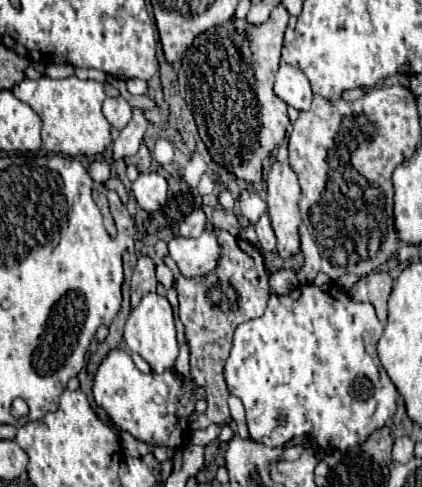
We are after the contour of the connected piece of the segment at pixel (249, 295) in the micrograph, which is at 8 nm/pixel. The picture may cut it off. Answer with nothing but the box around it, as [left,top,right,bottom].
[176,237,268,429]

